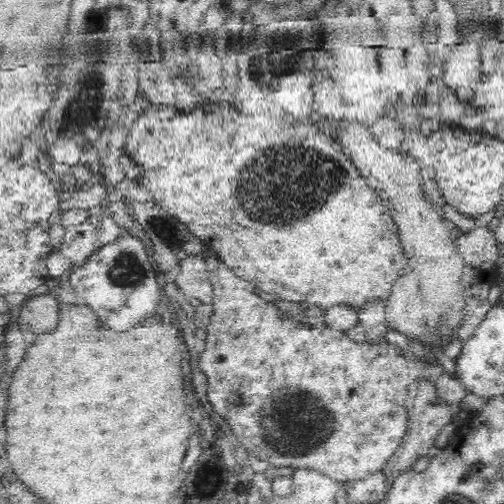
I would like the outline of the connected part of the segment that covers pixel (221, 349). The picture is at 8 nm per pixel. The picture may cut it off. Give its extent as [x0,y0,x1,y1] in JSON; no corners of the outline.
[199,248,440,484]

